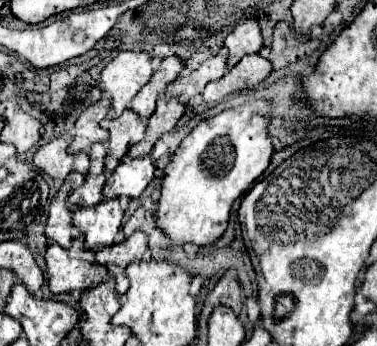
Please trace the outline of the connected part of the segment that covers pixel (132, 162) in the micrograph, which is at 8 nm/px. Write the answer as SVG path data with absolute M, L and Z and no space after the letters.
M126 156L120 162L120 166L114 170L114 174L106 180L104 196L138 198L144 192L144 188L150 184L152 176L154 176L154 160L150 156L140 156L140 158Z

